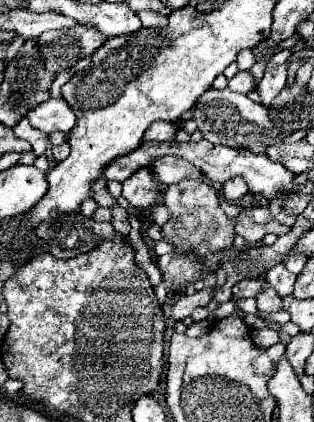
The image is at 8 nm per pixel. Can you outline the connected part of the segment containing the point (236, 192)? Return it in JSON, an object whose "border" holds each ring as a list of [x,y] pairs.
{"border":[[[235,176],[231,180],[227,180],[223,186],[221,186],[221,194],[225,196],[225,200],[233,202],[233,200],[239,200],[247,194],[247,184],[241,176]]]}

